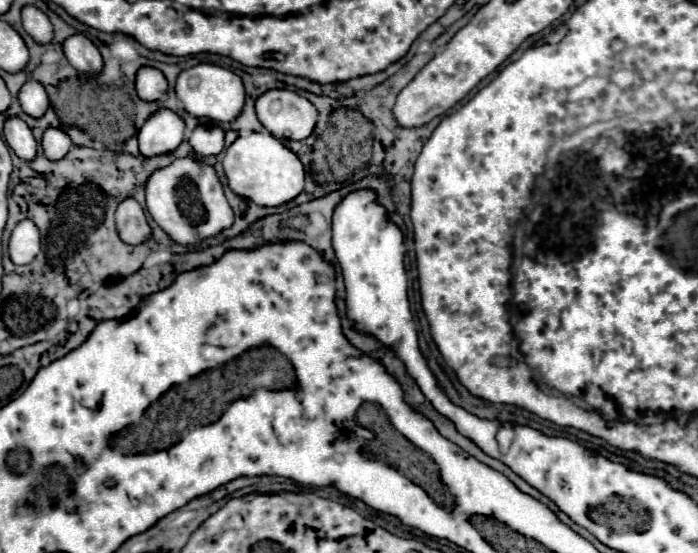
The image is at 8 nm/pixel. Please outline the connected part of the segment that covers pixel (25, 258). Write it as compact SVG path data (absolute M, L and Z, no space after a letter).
M24 219L14 227L8 253L14 265L28 265L40 253L40 233L30 219Z

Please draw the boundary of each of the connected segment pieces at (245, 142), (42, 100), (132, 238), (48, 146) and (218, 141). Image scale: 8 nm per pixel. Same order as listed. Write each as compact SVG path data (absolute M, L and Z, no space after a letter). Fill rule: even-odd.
M268 131L240 135L224 153L224 173L228 179L228 187L244 197L254 201L260 207L278 207L294 197L298 197L304 189L304 167L300 159L276 137Z
M28 79L28 81L24 83L24 87L20 89L18 99L20 99L22 111L24 111L26 115L34 117L34 119L42 117L42 115L46 113L48 105L50 105L44 87L42 87L38 81L34 81L34 79Z
M128 197L120 203L116 211L116 231L128 245L142 245L152 237L152 229L144 217L144 211L134 197Z
M46 129L42 137L42 153L50 161L60 161L70 151L70 137L62 129Z
M200 125L194 131L188 131L184 139L190 143L198 159L218 155L224 149L224 129L222 127Z

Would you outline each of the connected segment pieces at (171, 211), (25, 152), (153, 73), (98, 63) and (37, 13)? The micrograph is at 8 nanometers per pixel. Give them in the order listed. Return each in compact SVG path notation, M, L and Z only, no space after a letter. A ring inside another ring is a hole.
M194 157L176 159L168 167L150 175L146 183L146 207L152 219L168 233L168 237L180 245L198 245L204 239L216 237L234 223L232 207L224 197L222 183L214 167Z
M18 117L6 119L4 137L6 137L6 143L10 145L10 149L22 161L32 161L32 157L36 157L36 149L38 149L36 139L34 139L30 127L22 119L18 119Z
M142 67L136 75L136 93L142 101L160 101L168 91L166 77L154 67Z
M84 35L68 37L64 41L64 55L70 61L70 65L84 75L98 75L104 67L100 51Z
M28 5L22 9L22 25L26 33L40 45L52 41L52 23L50 19L36 7Z

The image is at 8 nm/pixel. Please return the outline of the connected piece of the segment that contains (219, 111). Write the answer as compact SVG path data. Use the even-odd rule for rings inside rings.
M200 63L178 75L176 97L182 101L184 109L198 119L208 119L212 123L232 123L244 107L244 85L240 77L228 69L222 69L212 63Z

